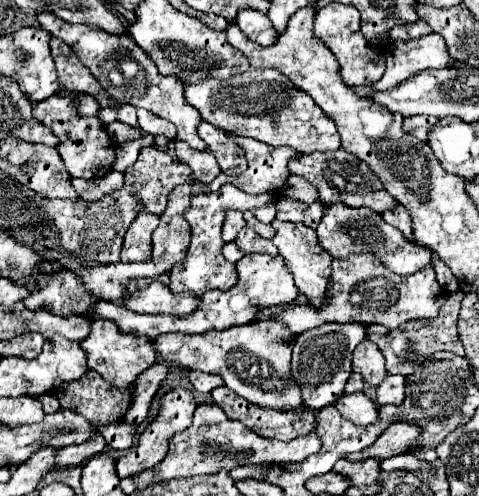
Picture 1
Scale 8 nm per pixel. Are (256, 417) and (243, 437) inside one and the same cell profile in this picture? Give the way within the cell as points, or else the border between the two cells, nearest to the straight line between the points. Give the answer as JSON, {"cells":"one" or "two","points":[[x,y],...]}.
{"cells":"two","points":[[213,403],[222,408],[228,418],[241,422],[244,426],[250,428],[252,432],[264,438],[288,441],[315,432]]}

